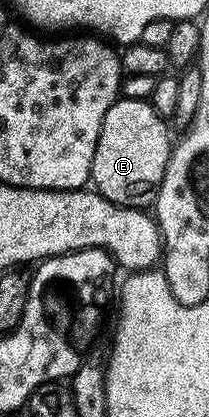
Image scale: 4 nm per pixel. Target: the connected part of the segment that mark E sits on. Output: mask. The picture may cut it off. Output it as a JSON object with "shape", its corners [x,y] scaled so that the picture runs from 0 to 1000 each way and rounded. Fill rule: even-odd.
{"shape":[[[589,233],[502,266],[464,362],[445,372],[431,441],[455,460],[579,496],[699,504],[737,494],[742,468],[828,355],[823,312],[804,293],[722,254],[718,240]]]}

